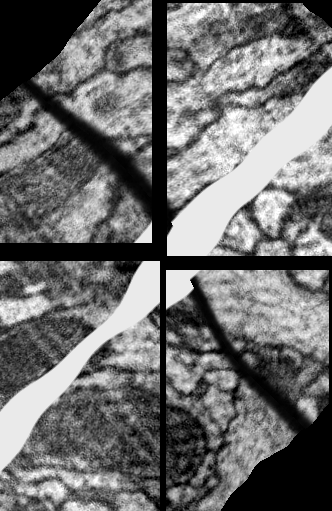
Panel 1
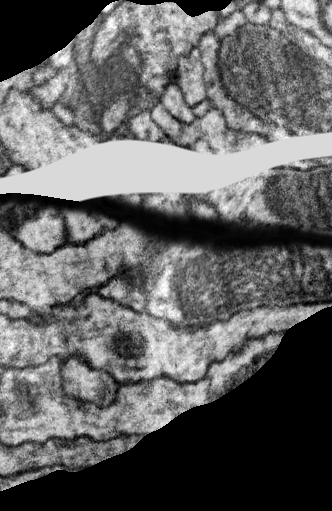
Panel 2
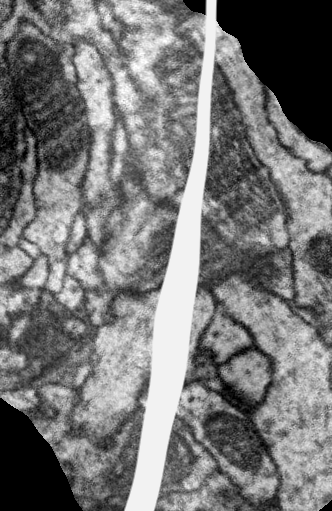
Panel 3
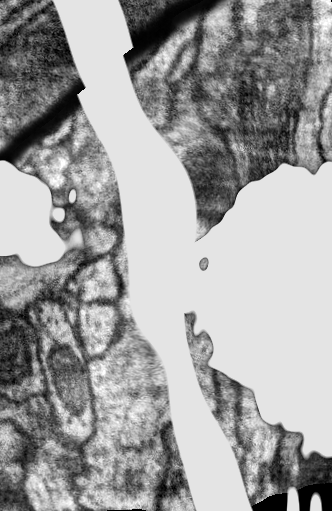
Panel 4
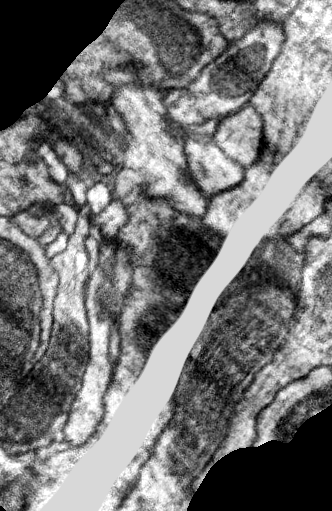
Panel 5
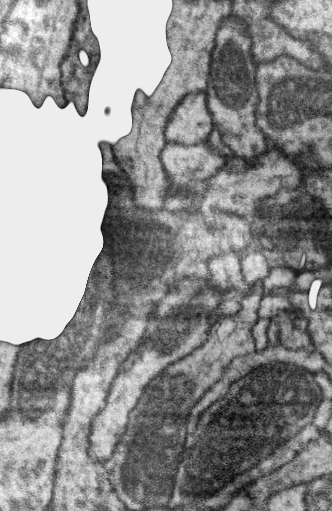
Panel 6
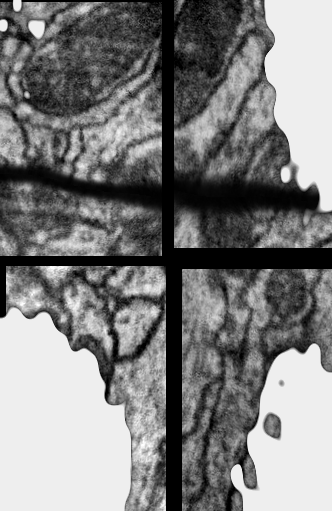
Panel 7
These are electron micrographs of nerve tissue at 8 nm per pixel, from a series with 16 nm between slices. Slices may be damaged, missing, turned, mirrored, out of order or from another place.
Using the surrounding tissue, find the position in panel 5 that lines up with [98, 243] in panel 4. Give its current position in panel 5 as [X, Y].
[188, 195]

